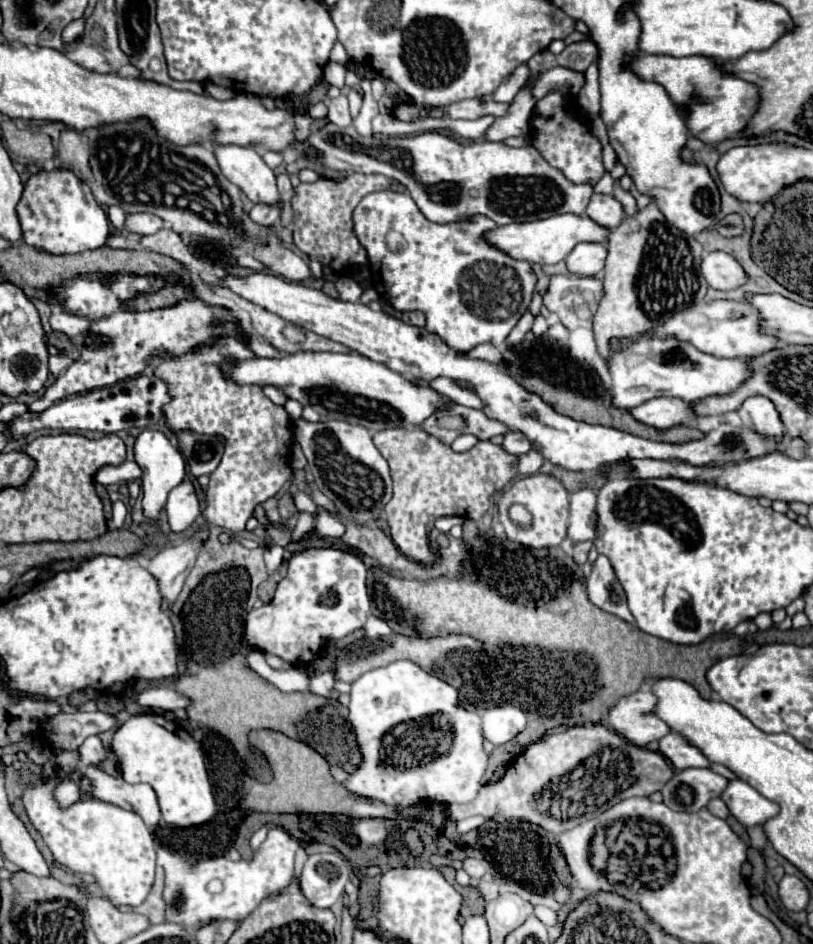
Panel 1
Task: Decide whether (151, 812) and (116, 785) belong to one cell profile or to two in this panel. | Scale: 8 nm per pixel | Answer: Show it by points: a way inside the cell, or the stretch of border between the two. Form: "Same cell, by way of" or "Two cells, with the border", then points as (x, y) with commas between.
Same cell, by way of (138, 795)

